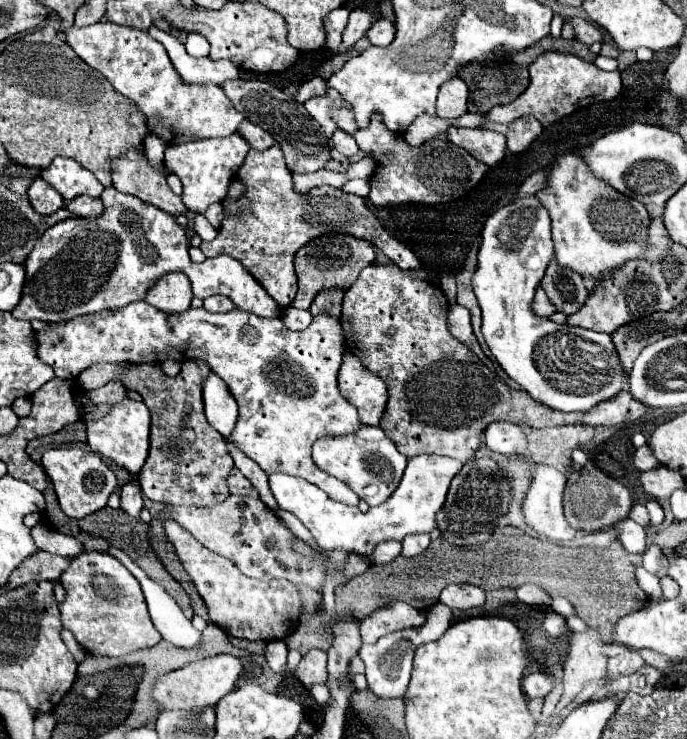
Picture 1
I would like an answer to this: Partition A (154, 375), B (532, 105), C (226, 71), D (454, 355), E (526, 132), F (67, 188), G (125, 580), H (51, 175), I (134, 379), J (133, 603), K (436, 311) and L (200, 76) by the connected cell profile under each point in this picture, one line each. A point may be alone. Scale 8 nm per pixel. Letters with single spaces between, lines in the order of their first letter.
A I
B
C L
D K
E
F H
G J

